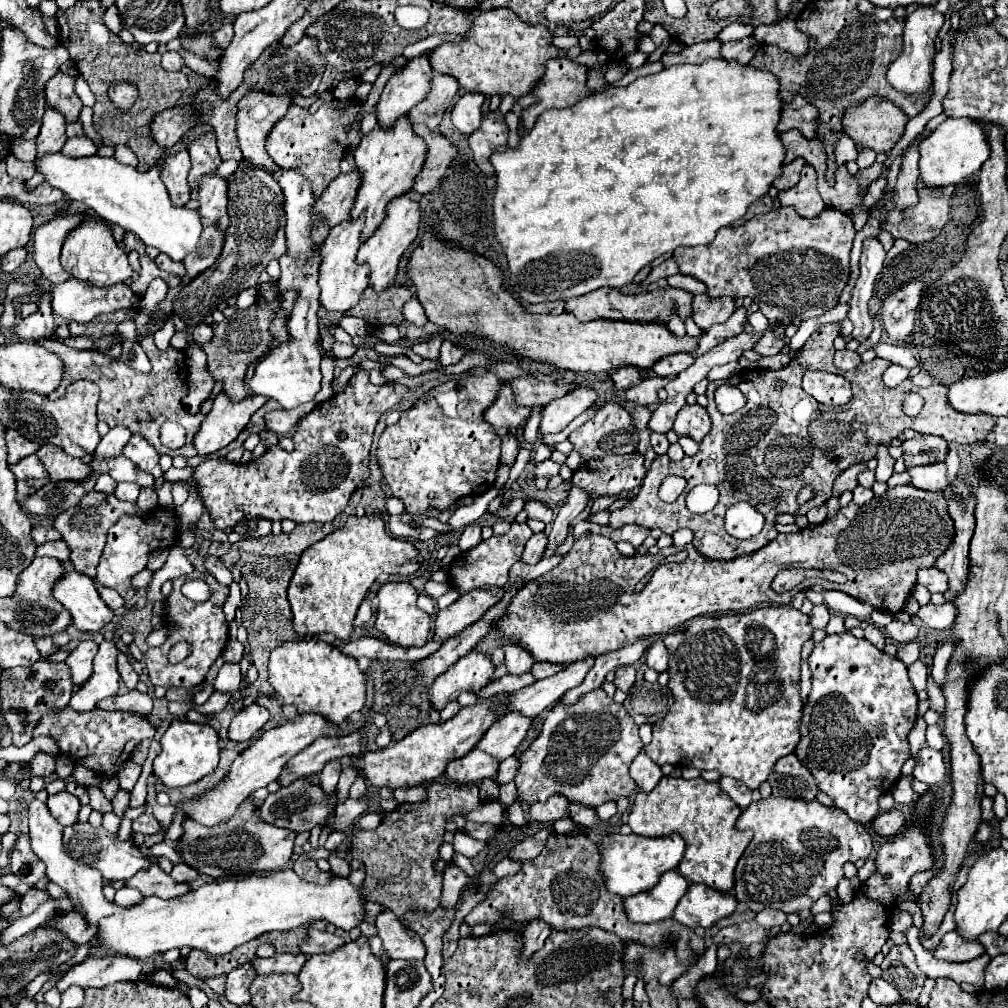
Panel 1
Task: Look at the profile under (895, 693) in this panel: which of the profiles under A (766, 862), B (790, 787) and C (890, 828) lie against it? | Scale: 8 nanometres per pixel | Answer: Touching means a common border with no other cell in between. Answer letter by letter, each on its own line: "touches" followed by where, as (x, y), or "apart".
A: touches (849, 815)
B: touches (809, 770)
C: touches (874, 816)

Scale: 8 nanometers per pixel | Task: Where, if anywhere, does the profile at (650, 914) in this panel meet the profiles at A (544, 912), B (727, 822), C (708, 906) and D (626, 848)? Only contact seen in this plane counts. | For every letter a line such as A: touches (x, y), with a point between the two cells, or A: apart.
A: touches (637, 921)
B: touches (682, 875)
C: touches (680, 900)
D: touches (651, 887)

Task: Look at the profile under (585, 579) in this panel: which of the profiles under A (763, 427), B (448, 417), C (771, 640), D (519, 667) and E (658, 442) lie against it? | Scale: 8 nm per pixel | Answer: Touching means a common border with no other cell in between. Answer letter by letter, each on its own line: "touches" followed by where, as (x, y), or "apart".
A: touches (735, 557)
B: apart
C: touches (718, 614)
D: touches (523, 646)
E: apart

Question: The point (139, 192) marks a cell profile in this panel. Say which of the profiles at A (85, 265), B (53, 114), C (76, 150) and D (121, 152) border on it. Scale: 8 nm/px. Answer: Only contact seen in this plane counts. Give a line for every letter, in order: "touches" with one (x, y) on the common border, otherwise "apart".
A: touches (99, 218)
B: touches (48, 151)
C: touches (76, 157)
D: touches (124, 163)

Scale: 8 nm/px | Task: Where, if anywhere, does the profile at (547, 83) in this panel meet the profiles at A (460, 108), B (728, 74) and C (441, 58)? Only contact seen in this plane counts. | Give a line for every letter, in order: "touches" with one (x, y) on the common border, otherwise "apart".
A: apart
B: touches (556, 108)
C: touches (544, 72)

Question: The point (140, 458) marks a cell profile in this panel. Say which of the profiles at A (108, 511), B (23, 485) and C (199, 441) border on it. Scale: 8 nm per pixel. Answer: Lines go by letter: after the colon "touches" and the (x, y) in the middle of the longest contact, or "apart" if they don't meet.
A: apart
B: apart
C: apart

